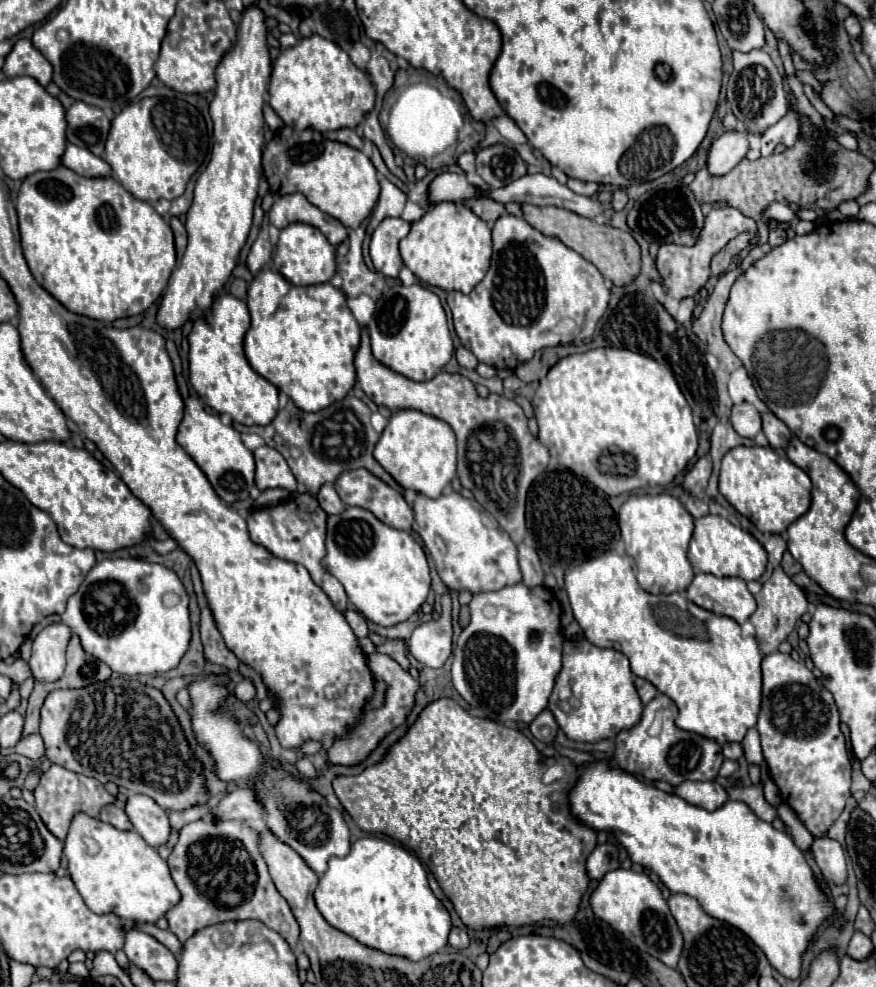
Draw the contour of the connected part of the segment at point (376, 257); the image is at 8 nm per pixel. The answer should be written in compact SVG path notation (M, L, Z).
M385 218L373 232L369 252L377 272L387 278L397 278L403 268L403 260L399 256L399 240L409 234L409 222L401 218Z

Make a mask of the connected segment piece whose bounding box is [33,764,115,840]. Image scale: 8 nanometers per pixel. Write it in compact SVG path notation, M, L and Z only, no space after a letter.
M53 764L43 776L39 786L35 788L35 800L37 800L37 812L43 818L45 826L49 828L51 834L55 834L59 840L65 840L65 834L69 830L69 822L73 818L73 814L77 812L85 812L89 816L97 816L101 806L115 802L115 798L103 788L101 782L97 782L95 778L65 770L63 766Z

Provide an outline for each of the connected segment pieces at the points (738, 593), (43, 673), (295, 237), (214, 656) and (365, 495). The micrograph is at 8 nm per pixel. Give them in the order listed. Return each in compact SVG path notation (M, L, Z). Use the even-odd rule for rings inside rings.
M697 574L687 588L687 600L721 616L743 624L755 606L753 594L741 578L717 578L713 574Z
M51 624L39 632L29 660L33 678L37 682L55 682L61 678L65 670L65 648L69 638L71 630L65 624Z
M301 222L289 224L287 228L281 230L277 252L273 256L273 268L297 286L329 282L335 274L335 246L315 226L301 224Z
M191 566L191 578L193 578L195 592L197 592L199 608L201 608L201 642L205 646L205 656L207 656L207 660L211 660L215 664L223 664L225 668L235 670L237 668L237 656L225 646L223 636L215 626L215 620L213 620L211 608L207 604L207 598L203 594L201 578L199 578L199 572L195 566Z
M357 468L357 470L349 470L343 472L337 480L335 480L335 490L339 494L339 498L343 500L343 504L347 506L359 506L365 508L369 512L373 512L381 522L397 528L397 530L405 530L411 532L413 530L413 510L411 506L405 502L403 494L395 488L391 488L389 484L385 484L381 478L377 478L375 474L371 474L365 468Z

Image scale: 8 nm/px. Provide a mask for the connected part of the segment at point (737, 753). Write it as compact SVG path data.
M727 743L722 748L725 759L737 760L743 755L743 748L740 743Z

